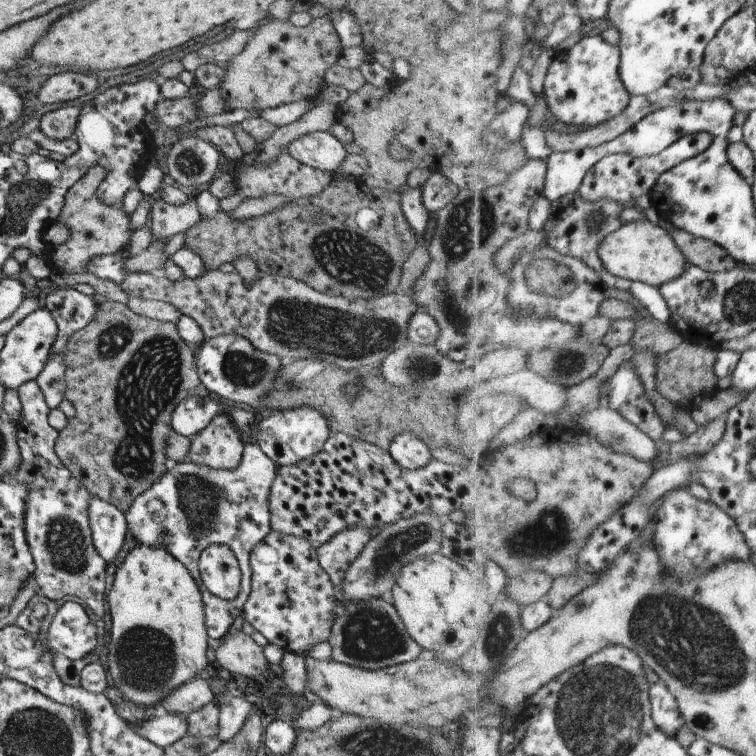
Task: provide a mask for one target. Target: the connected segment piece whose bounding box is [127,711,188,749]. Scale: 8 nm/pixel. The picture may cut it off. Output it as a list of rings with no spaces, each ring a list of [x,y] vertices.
[[[164,711],[153,714],[144,721],[127,724],[137,735],[163,749],[180,740],[188,728],[184,717]]]

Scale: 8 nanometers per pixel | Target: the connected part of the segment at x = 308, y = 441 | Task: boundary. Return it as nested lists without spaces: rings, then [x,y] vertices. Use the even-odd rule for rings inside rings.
[[[308,405],[278,410],[267,417],[258,417],[257,430],[251,440],[262,449],[277,466],[286,467],[299,460],[314,456],[324,446],[330,436],[329,420],[321,411]]]

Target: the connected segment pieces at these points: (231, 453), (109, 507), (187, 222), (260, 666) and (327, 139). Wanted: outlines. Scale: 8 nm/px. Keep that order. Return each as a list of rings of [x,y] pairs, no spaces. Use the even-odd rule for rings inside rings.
[[[222,412],[192,437],[188,461],[216,470],[234,470],[241,461],[244,441],[227,412]]]
[[[92,496],[89,504],[89,525],[96,552],[106,564],[112,562],[128,536],[125,514],[108,501]]]
[[[156,198],[151,203],[149,227],[154,241],[168,242],[180,232],[191,232],[199,228],[201,212],[195,199],[176,206]]]
[[[242,630],[234,635],[226,634],[224,644],[215,650],[217,666],[224,667],[231,674],[251,677],[260,676],[270,668],[263,648]]]
[[[316,131],[286,146],[288,155],[321,171],[338,172],[347,157],[345,146],[327,131]]]

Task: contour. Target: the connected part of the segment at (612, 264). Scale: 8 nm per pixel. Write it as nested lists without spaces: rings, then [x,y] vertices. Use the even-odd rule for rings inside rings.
[[[647,219],[627,223],[620,231],[606,237],[601,253],[606,268],[616,276],[642,281],[658,288],[679,279],[690,266],[687,254],[680,248],[673,233]]]

